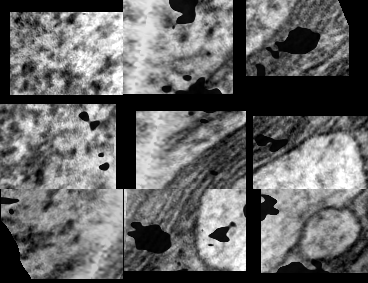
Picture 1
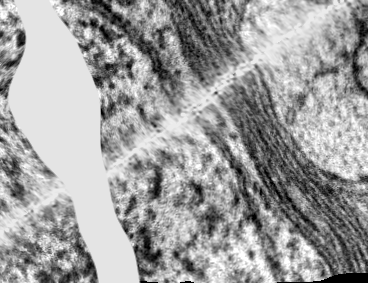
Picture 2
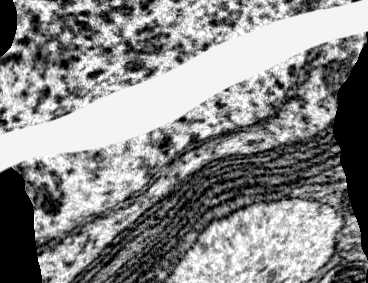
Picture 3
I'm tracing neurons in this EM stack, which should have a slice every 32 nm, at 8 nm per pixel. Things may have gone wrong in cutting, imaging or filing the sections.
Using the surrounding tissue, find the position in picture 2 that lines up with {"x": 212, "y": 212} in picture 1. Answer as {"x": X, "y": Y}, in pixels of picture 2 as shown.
{"x": 322, "y": 157}

